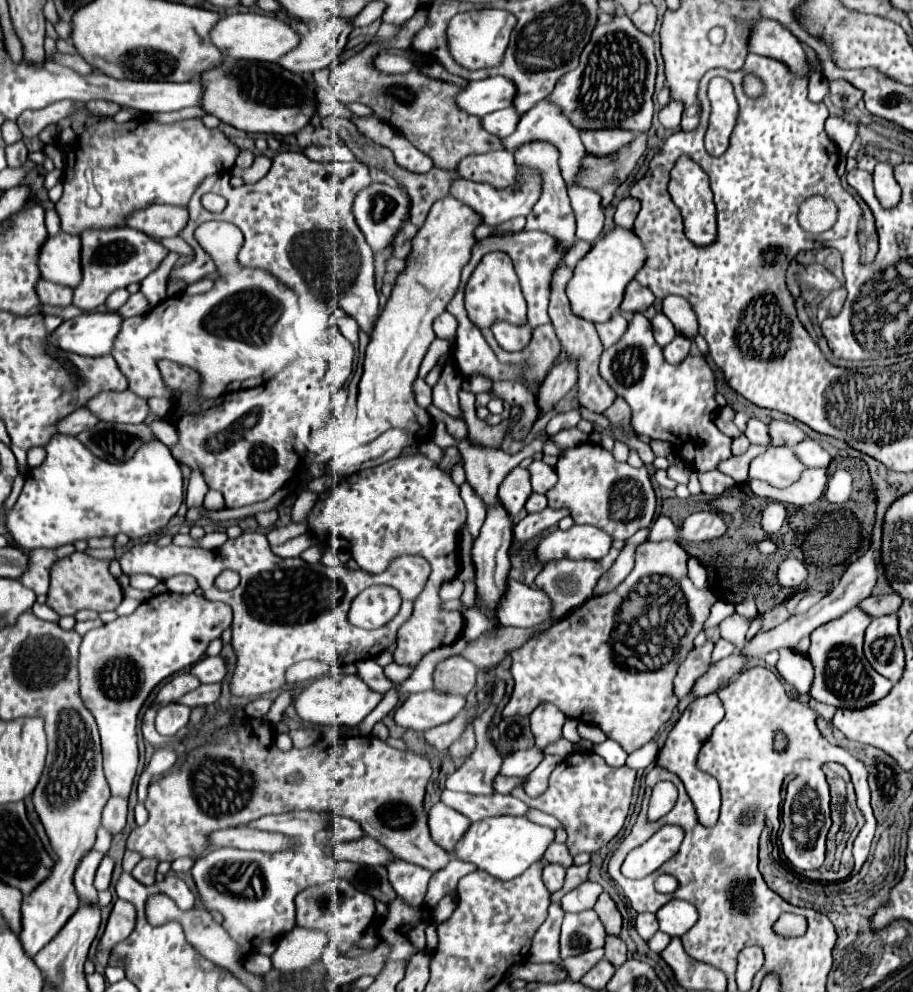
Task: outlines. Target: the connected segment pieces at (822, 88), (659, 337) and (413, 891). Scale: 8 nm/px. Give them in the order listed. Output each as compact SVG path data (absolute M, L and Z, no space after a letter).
M813 73L808 83L808 98L814 103L820 103L829 93L829 85L822 73Z
M657 313L653 319L651 319L651 325L653 325L653 335L655 335L655 341L657 345L665 347L667 343L671 343L675 339L675 329L671 325L671 321L663 315L663 313Z
M397 859L391 865L387 865L387 871L389 871L391 887L399 897L411 901L413 905L423 905L427 883L431 879L431 873L427 869Z

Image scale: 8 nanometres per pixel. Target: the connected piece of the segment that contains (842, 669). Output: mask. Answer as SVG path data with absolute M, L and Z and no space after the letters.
M855 607L851 609L851 613L845 613L843 617L829 621L827 625L821 625L819 629L815 629L815 633L811 633L809 657L815 667L815 679L811 687L813 699L837 709L863 709L877 703L891 691L893 683L875 673L875 669L863 655L863 633L869 623L871 617Z

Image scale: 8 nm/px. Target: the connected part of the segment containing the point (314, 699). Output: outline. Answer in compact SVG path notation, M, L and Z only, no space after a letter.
M323 675L315 679L309 687L305 687L295 699L293 707L299 719L305 723L315 723L315 725L333 725L333 727L357 727L381 701L381 693L375 693L369 689L361 677L357 675Z

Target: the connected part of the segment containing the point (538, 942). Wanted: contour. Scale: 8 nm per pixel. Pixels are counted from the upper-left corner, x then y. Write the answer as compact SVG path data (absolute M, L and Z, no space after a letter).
M559 903L549 905L549 915L533 937L533 945L531 945L531 951L527 957L531 963L561 961L561 957L559 957L559 929L561 929L563 915L565 913Z

